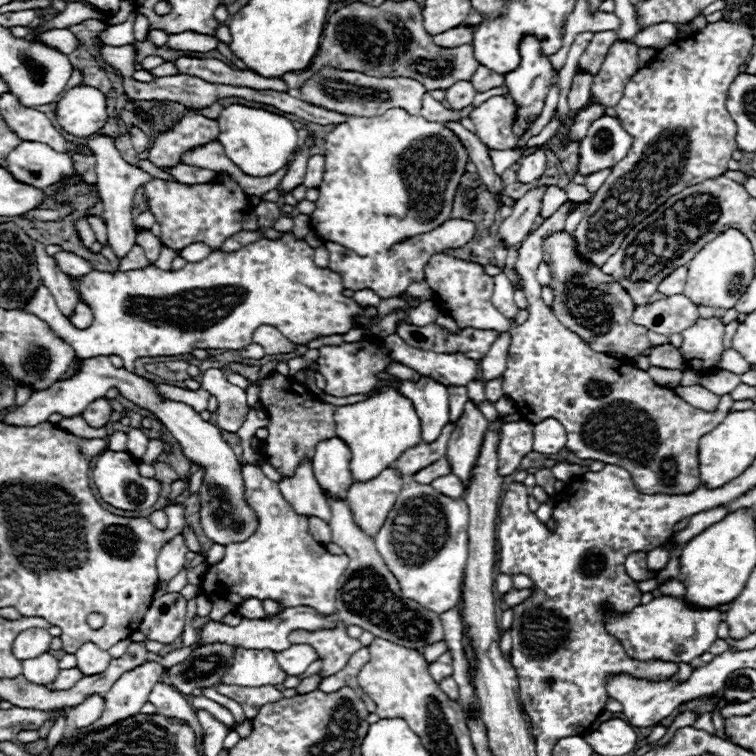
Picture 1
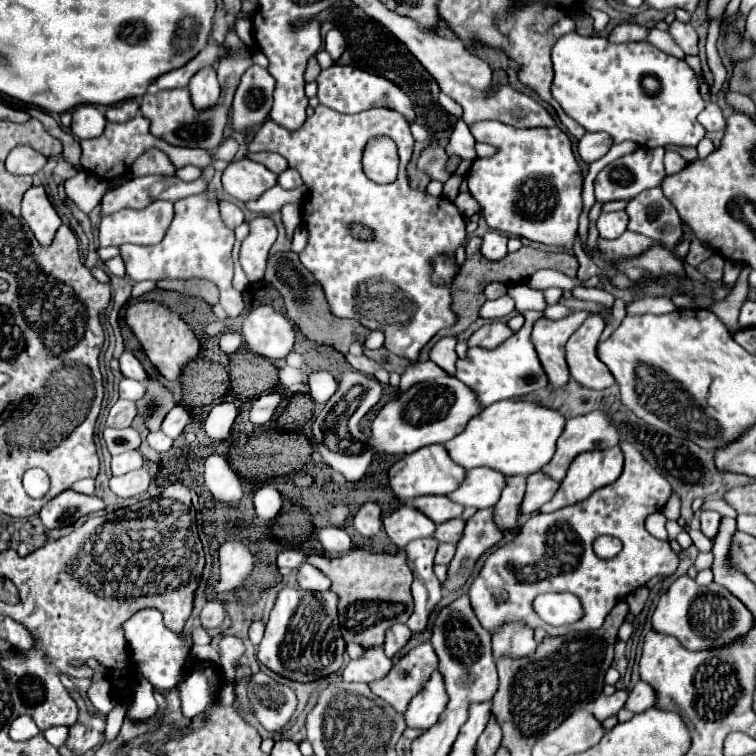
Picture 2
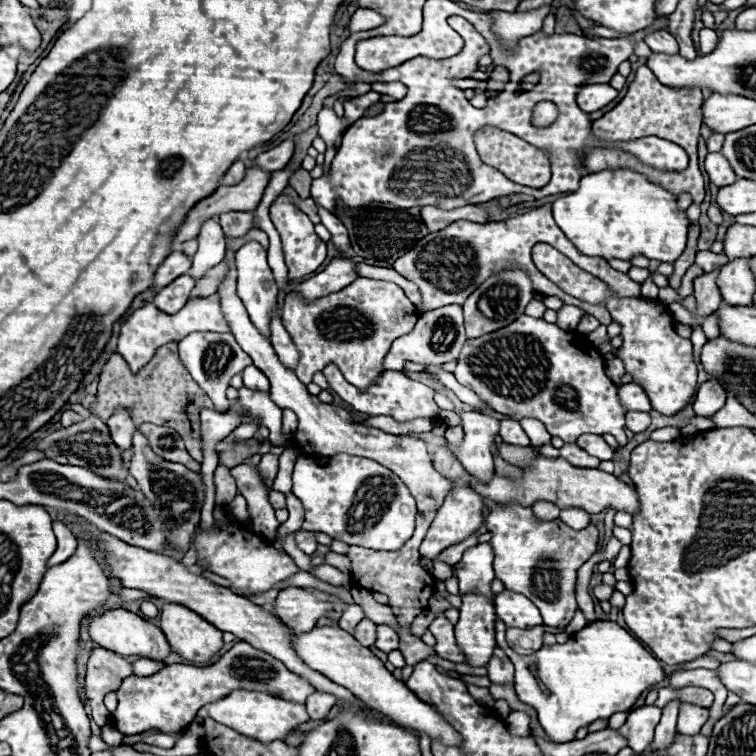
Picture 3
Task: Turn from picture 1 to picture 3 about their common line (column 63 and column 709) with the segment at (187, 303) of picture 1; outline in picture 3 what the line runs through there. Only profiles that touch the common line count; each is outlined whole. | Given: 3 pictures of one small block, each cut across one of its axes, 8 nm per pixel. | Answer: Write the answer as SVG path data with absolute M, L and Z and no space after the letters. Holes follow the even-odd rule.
M716 312L708 314L702 322L702 328L704 328L704 332L706 332L708 340L710 340L710 338L716 338L716 336L720 334L718 316Z

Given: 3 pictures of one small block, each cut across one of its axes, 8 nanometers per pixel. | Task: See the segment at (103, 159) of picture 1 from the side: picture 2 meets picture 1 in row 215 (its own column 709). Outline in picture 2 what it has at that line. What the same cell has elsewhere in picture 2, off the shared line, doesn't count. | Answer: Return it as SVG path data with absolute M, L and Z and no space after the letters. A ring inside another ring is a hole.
M710 102L710 104L702 110L702 114L698 116L698 120L700 120L700 124L702 124L708 132L724 130L724 126L726 126L720 106L718 106L718 104L714 104L714 102Z

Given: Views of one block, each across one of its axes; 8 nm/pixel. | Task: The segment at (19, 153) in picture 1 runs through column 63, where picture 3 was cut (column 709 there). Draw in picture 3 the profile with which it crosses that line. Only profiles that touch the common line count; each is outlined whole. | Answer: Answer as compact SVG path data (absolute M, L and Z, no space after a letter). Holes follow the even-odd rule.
M720 152L706 154L704 166L706 166L706 172L710 176L710 182L716 184L716 186L728 186L736 180L736 174L732 172L728 160Z

